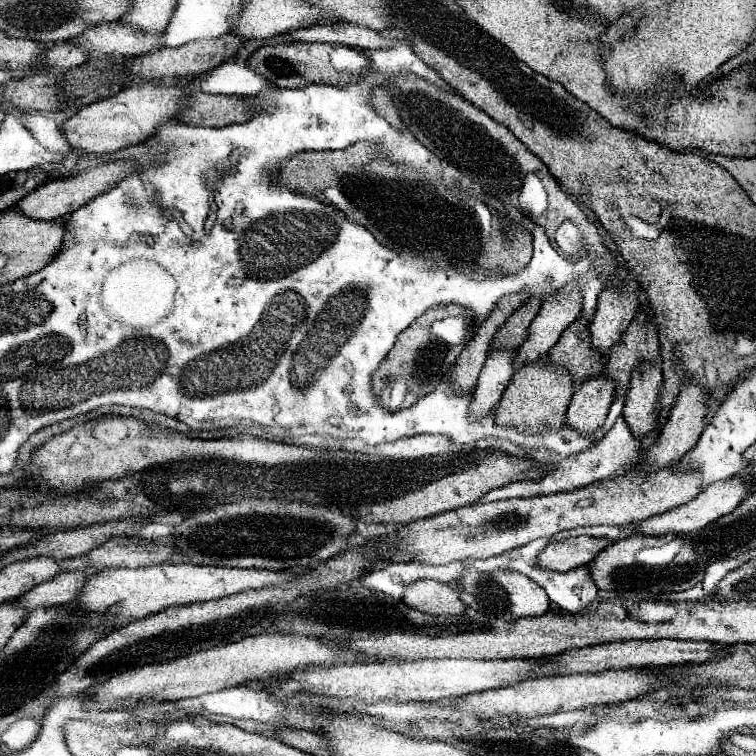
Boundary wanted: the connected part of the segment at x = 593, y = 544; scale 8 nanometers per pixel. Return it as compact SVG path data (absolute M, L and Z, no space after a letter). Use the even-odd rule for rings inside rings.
M573 537L565 541L553 541L537 555L537 565L551 571L569 571L587 565L607 545L609 539L605 537Z

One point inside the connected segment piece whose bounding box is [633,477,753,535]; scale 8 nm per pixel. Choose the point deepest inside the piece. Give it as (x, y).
(720, 498)

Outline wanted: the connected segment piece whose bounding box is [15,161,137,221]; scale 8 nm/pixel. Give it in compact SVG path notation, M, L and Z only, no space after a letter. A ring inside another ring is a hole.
M117 161L117 163L105 163L101 167L91 167L87 171L83 171L77 177L69 177L69 179L51 179L45 181L43 185L39 185L35 191L31 191L29 195L25 195L15 209L31 219L45 219L45 221L55 221L59 217L65 217L71 211L77 211L79 207L83 207L89 199L93 199L95 195L103 193L105 189L113 187L119 179L123 179L125 175L129 175L131 171L137 169L137 163L131 161Z

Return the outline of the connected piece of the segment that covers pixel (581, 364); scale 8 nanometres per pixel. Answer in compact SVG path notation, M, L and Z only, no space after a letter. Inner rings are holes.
M577 319L571 323L557 345L549 349L545 355L545 361L551 361L557 367L565 367L571 377L575 387L579 387L583 381L597 377L603 373L603 363L605 359L593 351L589 343L589 321L587 319Z

